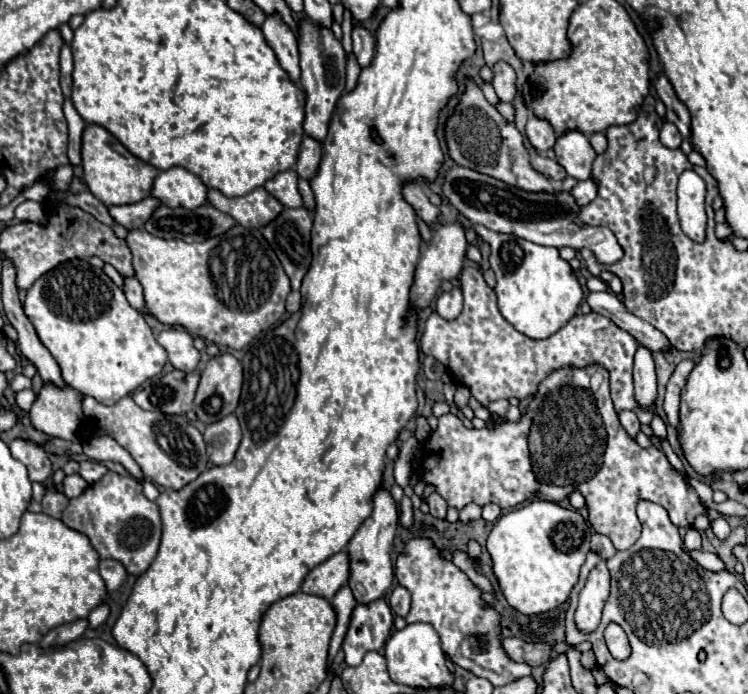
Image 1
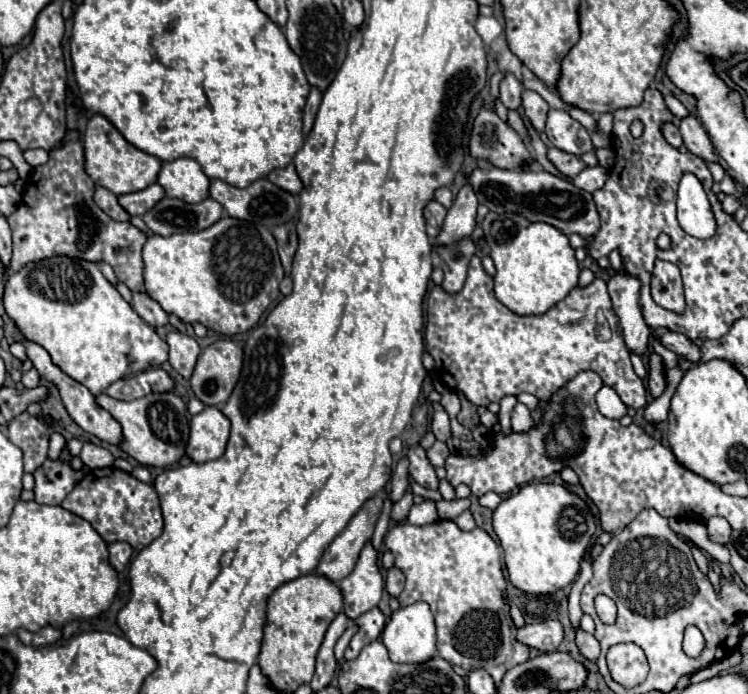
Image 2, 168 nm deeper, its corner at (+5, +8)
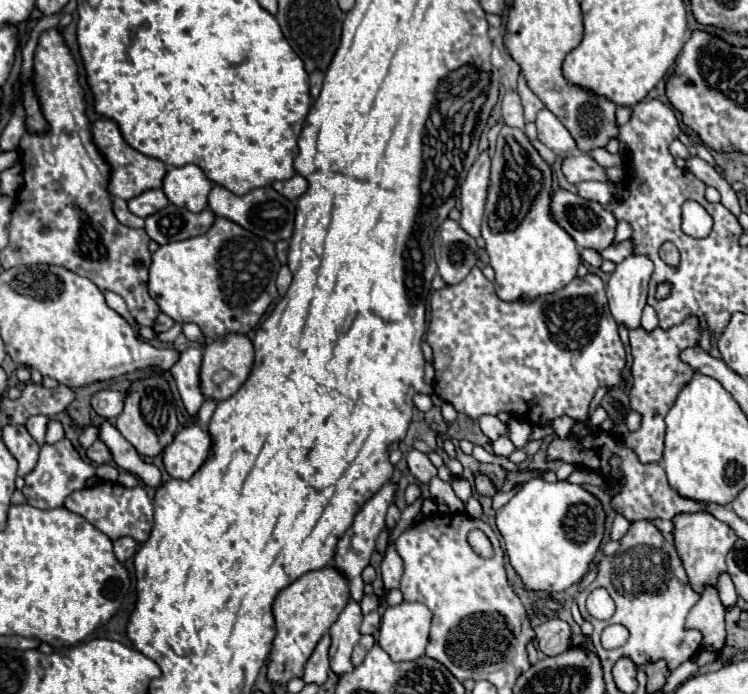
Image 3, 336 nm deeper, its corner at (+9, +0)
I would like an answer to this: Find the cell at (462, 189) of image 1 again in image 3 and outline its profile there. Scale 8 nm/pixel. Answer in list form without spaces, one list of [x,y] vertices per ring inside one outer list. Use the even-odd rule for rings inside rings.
[[[555,191],[551,197],[555,221],[577,241],[579,247],[607,249],[615,241],[615,215],[601,203],[581,199],[569,191]]]

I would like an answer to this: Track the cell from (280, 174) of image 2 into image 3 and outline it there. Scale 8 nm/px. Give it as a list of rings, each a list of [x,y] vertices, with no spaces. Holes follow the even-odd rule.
[[[295,175],[291,179],[285,179],[285,181],[275,181],[273,187],[275,191],[279,191],[283,197],[291,199],[291,201],[297,201],[305,191],[307,191],[307,181],[301,177],[301,175]]]

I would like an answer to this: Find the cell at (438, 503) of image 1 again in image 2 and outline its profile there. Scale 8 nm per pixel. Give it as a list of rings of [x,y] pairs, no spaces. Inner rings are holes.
[[[411,445],[409,451],[407,451],[407,455],[409,455],[409,461],[411,461],[409,473],[413,475],[413,479],[419,485],[423,485],[425,489],[437,491],[439,489],[439,479],[435,475],[435,469],[431,467],[431,463],[425,457],[425,449],[421,445]]]

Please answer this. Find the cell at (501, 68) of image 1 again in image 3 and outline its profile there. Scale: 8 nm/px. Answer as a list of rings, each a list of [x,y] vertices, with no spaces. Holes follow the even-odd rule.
[[[515,91],[505,93],[505,97],[503,97],[503,101],[501,101],[501,111],[503,111],[505,125],[523,129],[523,125],[525,125],[523,105],[521,105],[521,99],[519,99],[519,95],[517,95]]]

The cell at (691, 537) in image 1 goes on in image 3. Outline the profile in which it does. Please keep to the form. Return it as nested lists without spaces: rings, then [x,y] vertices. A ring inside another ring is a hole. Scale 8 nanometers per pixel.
[[[707,587],[697,605],[689,611],[687,627],[703,633],[701,649],[719,653],[725,645],[725,607],[713,587]]]

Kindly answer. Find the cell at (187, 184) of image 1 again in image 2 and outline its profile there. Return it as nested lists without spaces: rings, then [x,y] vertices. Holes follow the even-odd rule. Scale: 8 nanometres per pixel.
[[[175,159],[175,161],[167,161],[163,163],[161,171],[159,171],[159,179],[157,183],[165,189],[167,197],[177,197],[183,199],[185,203],[199,203],[203,199],[209,197],[209,177],[203,173],[203,169],[199,167],[197,161],[193,159]]]

